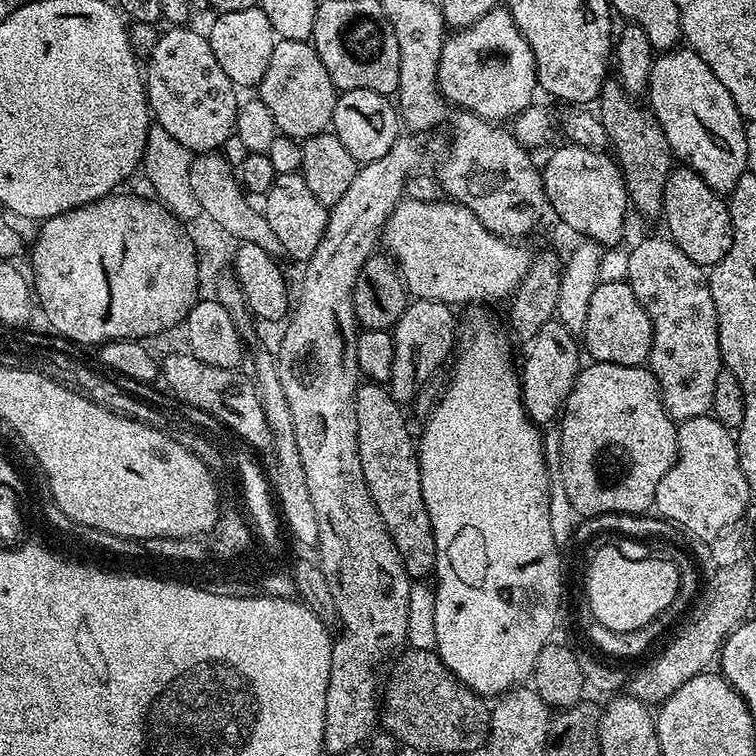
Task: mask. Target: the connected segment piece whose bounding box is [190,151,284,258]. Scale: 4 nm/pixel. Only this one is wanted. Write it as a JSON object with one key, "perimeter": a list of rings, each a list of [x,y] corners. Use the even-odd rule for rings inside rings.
{"perimeter":[[[220,152],[199,153],[193,157],[190,168],[190,188],[194,198],[198,200],[201,213],[214,219],[225,227],[230,235],[239,243],[259,246],[271,256],[283,255],[282,242],[275,236],[264,214],[248,202],[247,193],[239,181],[239,177],[227,159]]]}

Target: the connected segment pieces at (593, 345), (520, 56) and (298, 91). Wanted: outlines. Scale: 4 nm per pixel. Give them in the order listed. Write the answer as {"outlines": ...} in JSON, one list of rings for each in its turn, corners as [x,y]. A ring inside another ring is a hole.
{"outlines":[[[[627,279],[608,280],[596,285],[590,294],[590,310],[582,333],[582,348],[598,364],[618,366],[647,365],[652,349],[652,319],[646,314],[642,302],[634,298],[634,290]]],[[[507,7],[492,8],[486,14],[482,14],[482,18],[478,18],[478,22],[474,22],[469,28],[453,31],[445,39],[438,66],[438,82],[440,92],[449,105],[472,112],[483,120],[508,122],[530,107],[533,103],[532,95],[537,95],[538,92],[534,54],[530,50],[526,38],[522,38],[522,30],[518,30]]],[[[277,39],[270,55],[269,66],[266,67],[265,77],[258,87],[258,98],[266,102],[270,114],[274,114],[276,131],[279,135],[289,136],[291,140],[305,141],[318,133],[325,131],[331,125],[338,89],[336,83],[326,74],[326,66],[322,66],[322,58],[318,58],[315,46],[306,40]]]]}

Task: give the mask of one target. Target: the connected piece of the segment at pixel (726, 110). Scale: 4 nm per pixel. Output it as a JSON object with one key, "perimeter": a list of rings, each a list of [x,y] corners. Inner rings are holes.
{"perimeter":[[[677,46],[669,51],[661,52],[653,59],[648,90],[647,107],[652,109],[662,126],[662,134],[666,134],[666,142],[670,142],[673,157],[681,165],[695,170],[710,186],[710,190],[721,194],[730,194],[734,186],[738,186],[738,178],[748,171],[748,129],[738,106],[734,106],[734,98],[730,98],[730,90],[714,78],[714,70],[698,58],[698,54],[687,46]]]}

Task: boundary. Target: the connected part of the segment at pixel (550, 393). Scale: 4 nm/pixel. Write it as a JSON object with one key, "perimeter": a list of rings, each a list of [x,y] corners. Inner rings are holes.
{"perimeter":[[[558,318],[550,319],[538,334],[534,334],[527,345],[524,368],[519,369],[520,393],[524,399],[524,409],[533,424],[545,426],[563,413],[564,403],[568,401],[570,390],[582,367],[582,348],[577,337]]]}

